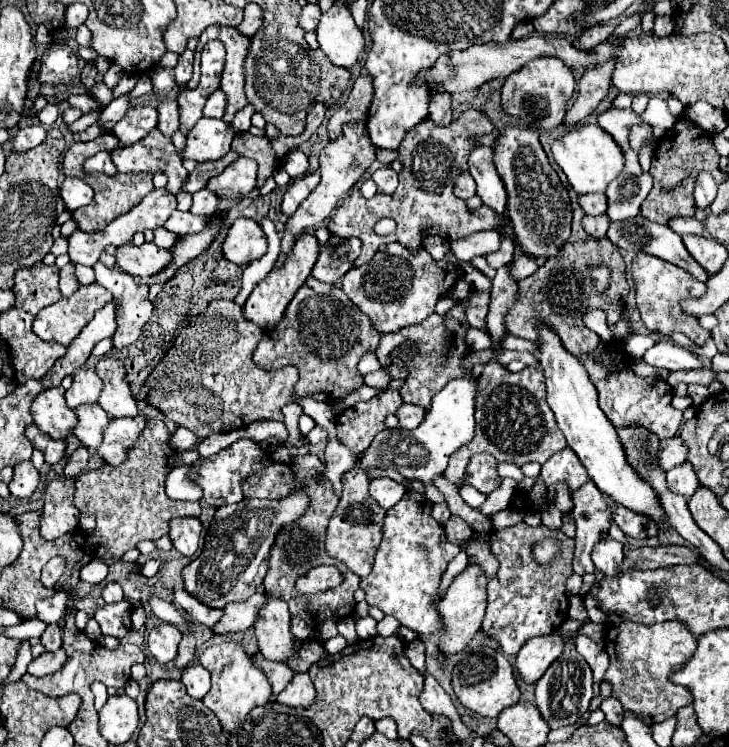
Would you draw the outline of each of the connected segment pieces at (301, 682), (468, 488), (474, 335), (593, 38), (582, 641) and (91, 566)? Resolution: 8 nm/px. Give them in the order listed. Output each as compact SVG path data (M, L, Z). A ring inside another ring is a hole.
M296 673L294 679L288 683L288 687L276 695L278 703L292 705L292 707L308 707L314 703L314 683L308 673Z
M466 485L463 488L460 488L459 494L460 497L464 499L464 502L470 505L470 507L478 507L478 505L482 505L482 503L486 501L486 497L480 495L480 492L474 489L471 485Z
M470 329L466 335L466 341L468 341L470 349L490 349L492 347L490 335L480 331L480 329Z
M596 25L596 27L590 27L586 29L576 41L574 41L574 47L576 49L582 49L582 51L592 51L592 47L600 45L602 41L610 39L614 27L612 25Z
M576 635L574 637L576 643L576 651L586 659L586 663L590 665L592 673L594 673L594 681L600 683L606 669L608 669L608 655L602 647L598 647L592 639L588 639L586 635Z
M92 559L90 563L86 563L82 569L80 569L80 581L82 583L90 583L90 585L98 585L106 579L108 575L108 565L100 559Z

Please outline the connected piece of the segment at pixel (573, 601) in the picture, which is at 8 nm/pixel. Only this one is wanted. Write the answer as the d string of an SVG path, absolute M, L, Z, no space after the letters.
M570 595L570 599L568 599L568 613L570 613L570 617L572 619L584 619L584 621L590 621L588 619L588 615L586 615L586 607L584 607L584 601L580 601L580 597L576 597L576 595Z

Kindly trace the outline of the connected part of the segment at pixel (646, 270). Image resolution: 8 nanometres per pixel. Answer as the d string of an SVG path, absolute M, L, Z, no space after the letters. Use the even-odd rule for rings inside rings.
M636 253L632 259L632 279L636 285L636 305L642 315L642 321L648 329L658 331L662 335L670 335L672 331L684 333L688 339L692 339L696 345L704 345L706 339L710 337L710 331L704 331L698 325L698 319L688 317L680 309L680 301L686 297L702 297L706 291L706 285L688 275L684 269L674 267L668 261L662 261L658 257L646 255L646 253Z

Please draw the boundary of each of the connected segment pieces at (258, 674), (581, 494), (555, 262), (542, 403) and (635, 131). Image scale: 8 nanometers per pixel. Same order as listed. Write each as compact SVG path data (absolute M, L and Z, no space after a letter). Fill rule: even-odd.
M224 641L220 645L212 645L198 653L198 663L212 675L212 689L208 695L204 695L202 701L220 719L220 725L226 727L226 731L234 731L254 707L270 701L272 689L264 671L252 663L252 657L240 643Z
M588 481L580 489L572 491L572 517L576 521L576 551L574 551L574 573L594 573L594 563L590 559L594 543L598 543L600 535L610 529L612 523L612 507L600 495L600 489Z
M586 239L586 241L566 243L566 247L562 247L562 251L556 257L548 259L534 275L530 275L518 283L516 303L508 309L504 323L512 335L528 339L528 341L538 339L536 327L534 327L536 323L540 323L540 321L548 323L560 335L562 345L570 353L580 357L580 355L596 349L600 343L600 337L584 327L584 323L582 323L584 313L592 307L598 307L606 313L608 325L618 323L622 317L622 311L624 311L628 289L630 287L626 283L624 259L618 253L618 247L612 247L612 243L608 243L608 239L600 239L600 241ZM598 263L606 263L612 271L610 287L602 295L596 293L596 289L592 287L592 281L588 277L588 267L598 265Z
M492 361L482 367L478 379L476 395L476 435L466 447L456 449L444 471L444 477L452 483L458 483L466 475L466 465L474 453L488 451L496 461L510 461L514 465L524 465L530 461L544 463L556 451L566 447L562 431L556 427L552 409L546 403L546 385L540 371L520 371L512 373L504 365Z
M634 125L632 127L632 135L630 135L630 145L632 145L632 149L640 149L642 147L642 143L646 141L646 139L650 139L652 137L652 129L648 127L648 125Z

